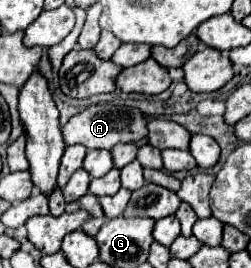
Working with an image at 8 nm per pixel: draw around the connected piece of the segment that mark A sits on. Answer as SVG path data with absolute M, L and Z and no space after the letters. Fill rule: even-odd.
M91 105L85 111L73 115L61 129L65 145L85 145L87 149L111 149L117 143L135 143L145 137L145 115L131 107L121 105Z

